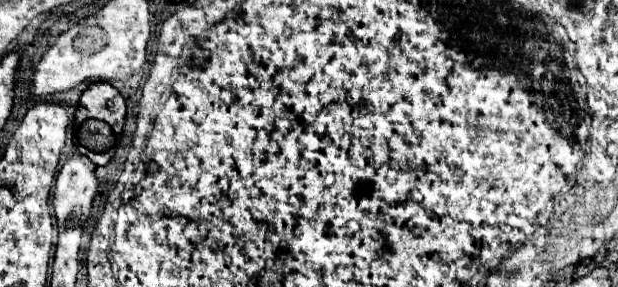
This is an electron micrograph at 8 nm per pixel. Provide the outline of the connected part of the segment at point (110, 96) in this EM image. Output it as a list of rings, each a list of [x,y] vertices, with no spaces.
[[[92,83],[80,97],[78,109],[86,109],[88,117],[104,121],[112,127],[116,135],[120,135],[124,117],[126,117],[126,105],[118,89],[114,89],[110,83]]]

